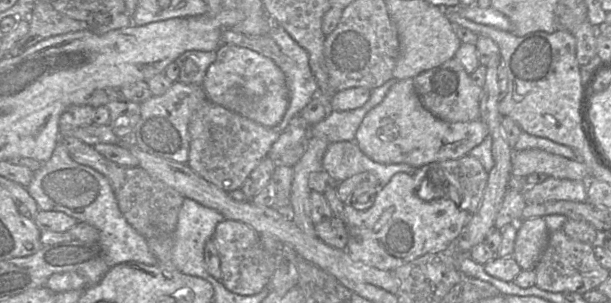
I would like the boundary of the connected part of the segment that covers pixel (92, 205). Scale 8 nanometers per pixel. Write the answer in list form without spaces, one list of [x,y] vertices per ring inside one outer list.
[[[57,141],[51,158],[34,173],[26,190],[40,210],[61,211],[78,222],[96,227],[99,231],[98,243],[110,268],[124,262],[157,265],[146,238],[128,223],[120,211],[110,181],[93,168],[75,162],[60,141]]]

